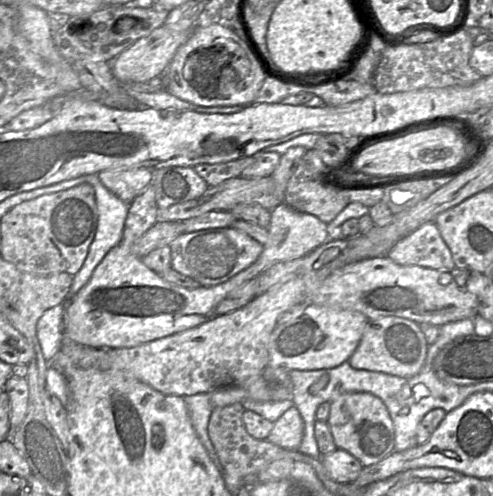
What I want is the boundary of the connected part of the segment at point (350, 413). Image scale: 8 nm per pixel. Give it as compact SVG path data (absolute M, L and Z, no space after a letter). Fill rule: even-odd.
M345 393L329 402L330 411L327 420L333 441L337 449L348 452L363 467L382 461L394 451L394 428L383 402L372 394Z

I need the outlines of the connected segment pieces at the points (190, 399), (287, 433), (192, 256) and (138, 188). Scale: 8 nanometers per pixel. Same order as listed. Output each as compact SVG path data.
M199 393L192 396L181 397L185 400L194 430L204 445L209 457L223 476L225 469L217 455L208 432L210 417L214 410L210 400L210 394Z
M295 406L290 407L276 422L267 441L285 450L297 450L303 437L303 420Z
M232 227L200 230L181 234L171 242L171 268L197 281L200 286L217 286L249 268L263 249L258 241Z
M148 168L106 170L96 174L102 185L127 204L151 185L154 171Z

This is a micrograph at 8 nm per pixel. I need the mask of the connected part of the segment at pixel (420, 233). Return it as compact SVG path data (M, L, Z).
M434 221L408 234L388 251L387 257L400 266L452 270L455 264Z

